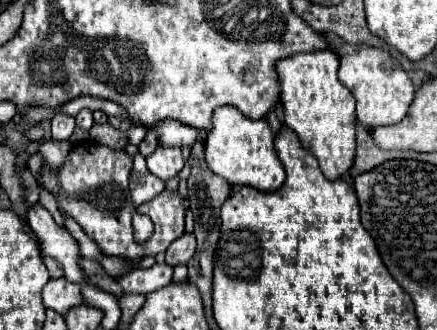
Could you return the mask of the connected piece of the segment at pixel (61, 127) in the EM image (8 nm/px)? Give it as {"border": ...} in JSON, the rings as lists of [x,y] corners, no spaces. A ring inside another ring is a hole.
{"border":[[[57,112],[51,118],[51,134],[55,140],[69,140],[73,134],[73,128],[75,128],[75,118],[69,114]]]}

